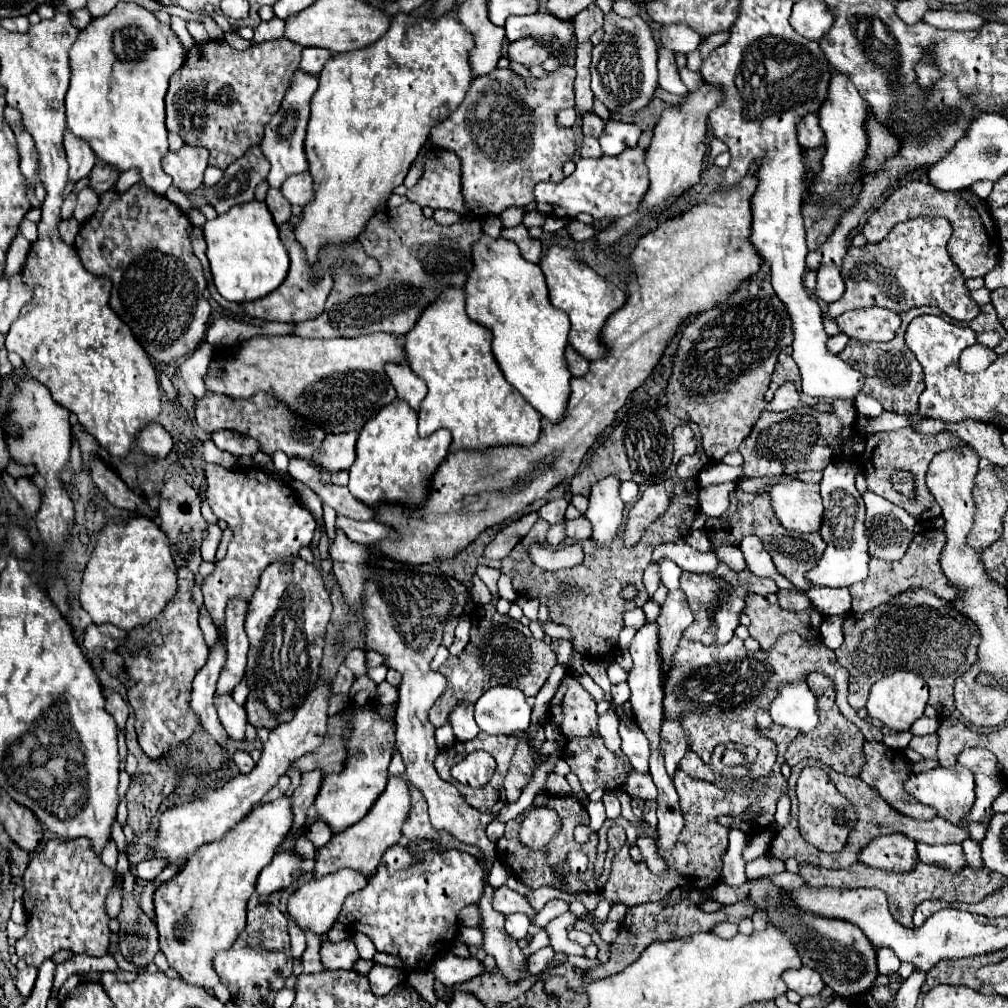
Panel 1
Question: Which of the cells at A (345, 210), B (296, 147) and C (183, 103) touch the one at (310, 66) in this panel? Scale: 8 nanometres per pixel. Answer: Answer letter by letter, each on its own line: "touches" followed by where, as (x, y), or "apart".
A: touches (324, 64)
B: touches (306, 72)
C: touches (300, 58)

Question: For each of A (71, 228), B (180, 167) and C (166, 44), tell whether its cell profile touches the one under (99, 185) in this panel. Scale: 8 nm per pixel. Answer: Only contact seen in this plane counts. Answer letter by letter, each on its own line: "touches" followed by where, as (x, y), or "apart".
A: apart
B: apart
C: touches (112, 166)

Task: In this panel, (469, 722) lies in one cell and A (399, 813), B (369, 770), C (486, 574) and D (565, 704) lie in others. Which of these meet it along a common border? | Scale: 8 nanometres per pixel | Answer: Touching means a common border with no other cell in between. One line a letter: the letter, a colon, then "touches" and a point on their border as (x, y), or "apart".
A: apart
B: apart
C: apart
D: apart

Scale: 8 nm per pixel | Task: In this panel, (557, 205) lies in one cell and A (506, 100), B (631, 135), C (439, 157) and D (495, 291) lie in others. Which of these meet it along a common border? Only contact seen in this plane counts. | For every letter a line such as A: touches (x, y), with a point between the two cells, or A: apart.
A: touches (544, 182)
B: touches (619, 153)
C: apart
D: apart

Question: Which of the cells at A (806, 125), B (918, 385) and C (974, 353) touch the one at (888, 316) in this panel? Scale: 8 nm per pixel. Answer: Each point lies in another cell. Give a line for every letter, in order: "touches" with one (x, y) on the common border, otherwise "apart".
A: apart
B: touches (880, 341)
C: apart

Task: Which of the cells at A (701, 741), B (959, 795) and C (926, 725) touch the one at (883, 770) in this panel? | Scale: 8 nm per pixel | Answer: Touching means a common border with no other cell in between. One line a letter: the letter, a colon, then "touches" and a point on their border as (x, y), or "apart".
A: touches (873, 740)
B: touches (916, 797)
C: apart

